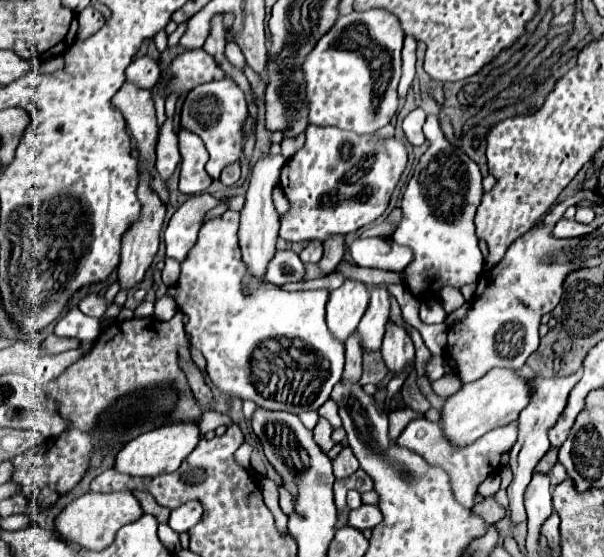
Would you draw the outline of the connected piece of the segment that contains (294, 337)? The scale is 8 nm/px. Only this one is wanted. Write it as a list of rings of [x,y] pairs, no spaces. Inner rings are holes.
[[[226,210],[222,216],[206,220],[200,228],[198,242],[182,262],[182,272],[176,284],[176,302],[188,316],[186,332],[190,334],[190,342],[204,354],[208,362],[206,372],[222,392],[242,400],[252,400],[266,410],[284,410],[292,414],[318,410],[330,398],[334,384],[340,382],[344,372],[344,342],[332,336],[324,320],[328,290],[318,288],[304,292],[286,292],[274,284],[256,284],[252,288],[252,294],[244,296],[244,262],[240,260],[236,238],[238,220],[240,214],[236,210]]]

